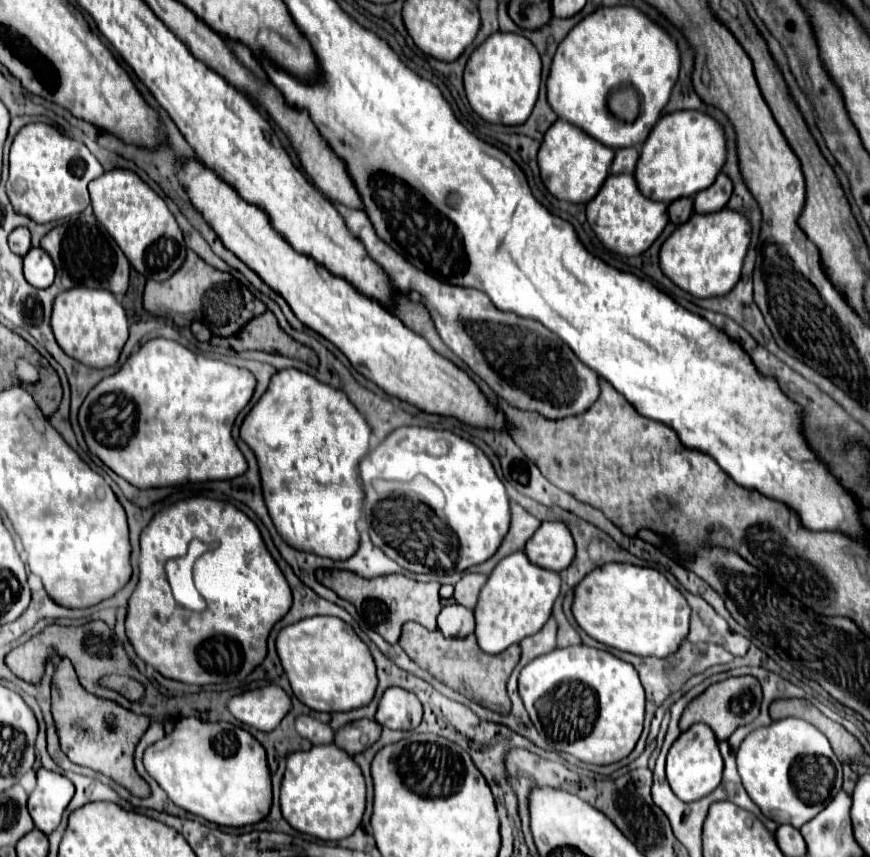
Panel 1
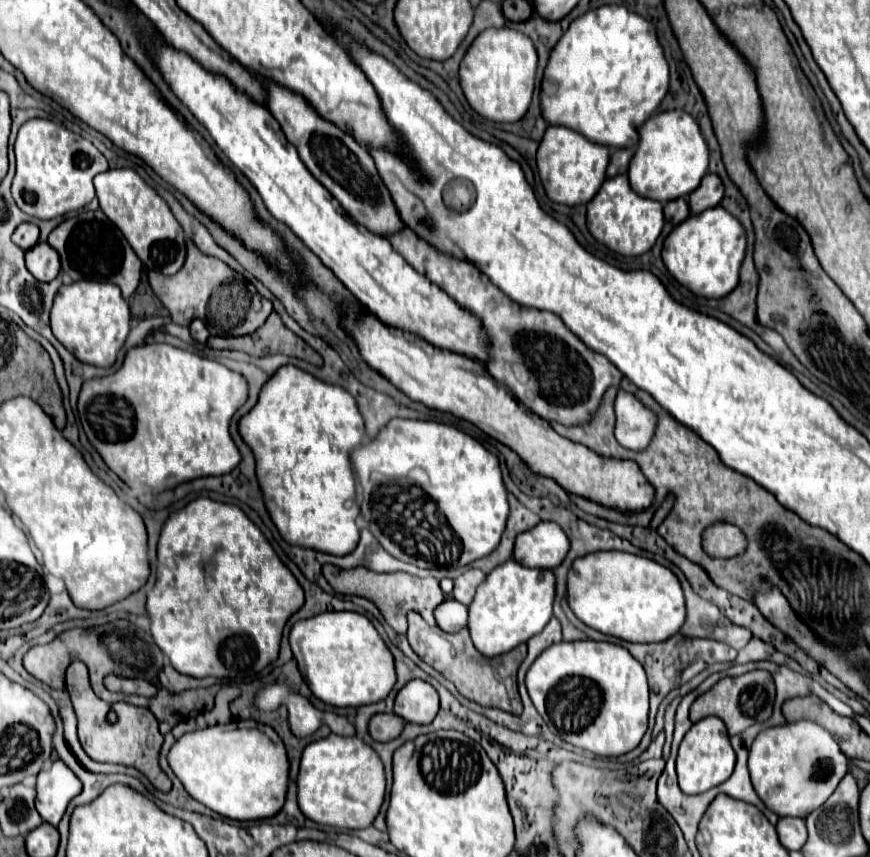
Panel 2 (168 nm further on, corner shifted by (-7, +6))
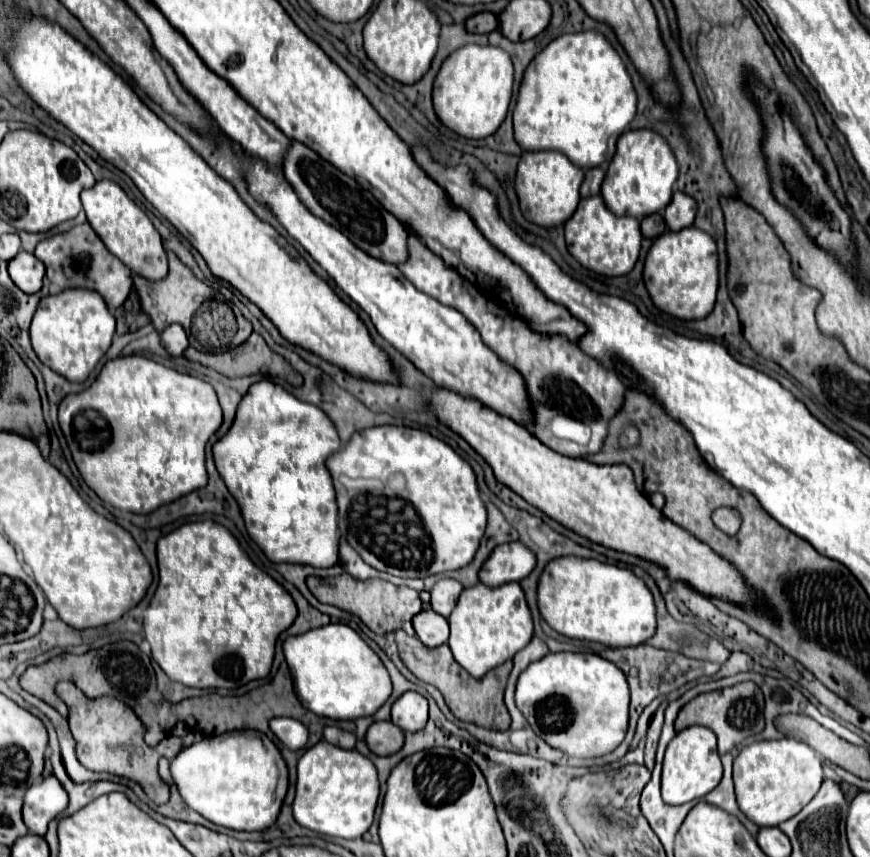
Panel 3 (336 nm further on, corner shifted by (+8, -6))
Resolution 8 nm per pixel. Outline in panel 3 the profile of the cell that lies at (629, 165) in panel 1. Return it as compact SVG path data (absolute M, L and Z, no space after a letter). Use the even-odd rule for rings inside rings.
M601 167L595 169L587 169L585 171L585 181L581 185L581 195L589 197L589 195L597 195L601 193L601 183L605 179L605 171Z

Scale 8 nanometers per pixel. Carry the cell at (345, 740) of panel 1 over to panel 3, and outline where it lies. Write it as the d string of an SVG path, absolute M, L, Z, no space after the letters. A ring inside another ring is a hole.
M377 721L367 729L365 741L375 755L391 755L401 749L403 731L391 721Z

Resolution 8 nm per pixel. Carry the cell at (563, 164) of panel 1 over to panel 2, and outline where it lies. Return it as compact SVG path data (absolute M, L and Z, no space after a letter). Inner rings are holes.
M554 125L546 129L536 155L538 175L548 199L554 203L570 205L570 207L588 203L598 193L600 185L606 179L608 159L610 159L608 147L592 143L584 135L572 129L554 127Z

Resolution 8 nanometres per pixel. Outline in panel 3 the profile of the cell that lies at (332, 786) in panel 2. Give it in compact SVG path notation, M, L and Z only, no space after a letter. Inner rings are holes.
M319 741L303 753L297 763L297 785L293 801L293 817L299 825L329 837L357 839L373 823L379 799L379 779L373 763L357 753Z

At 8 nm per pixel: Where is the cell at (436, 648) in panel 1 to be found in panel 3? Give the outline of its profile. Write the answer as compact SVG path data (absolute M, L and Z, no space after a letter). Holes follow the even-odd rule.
M401 629L395 631L395 639L397 639L399 657L405 663L405 667L419 681L435 685L441 691L441 695L445 697L445 703L453 711L455 717L481 725L481 727L487 727L487 729L493 729L493 731L505 731L509 727L511 719L509 719L509 713L503 703L503 691L505 691L507 675L513 667L513 661L505 661L503 665L491 669L483 679L475 679L475 677L469 677L469 673L453 659L449 645L439 645L435 649L429 649L417 637L409 637Z

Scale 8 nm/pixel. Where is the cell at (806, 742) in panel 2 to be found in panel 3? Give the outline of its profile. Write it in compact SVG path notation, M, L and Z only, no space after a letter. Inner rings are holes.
M789 737L751 743L741 749L733 763L739 809L759 827L777 827L795 817L817 795L823 779L823 759L803 741Z

